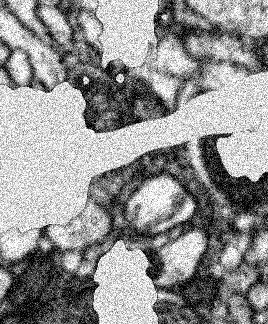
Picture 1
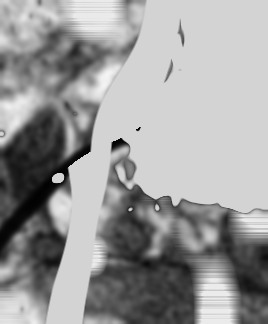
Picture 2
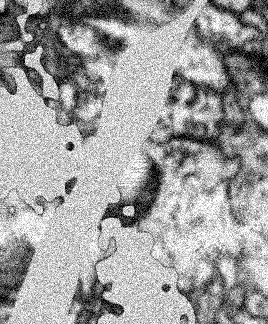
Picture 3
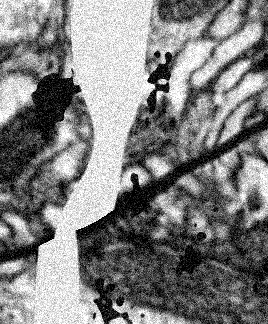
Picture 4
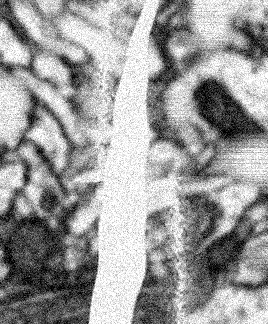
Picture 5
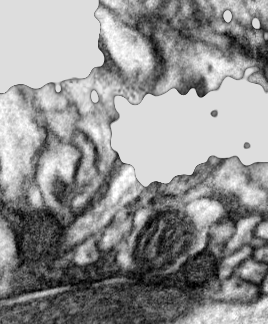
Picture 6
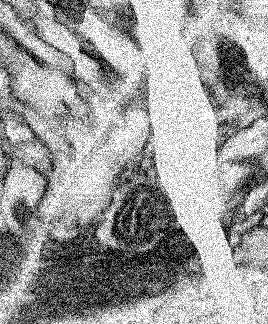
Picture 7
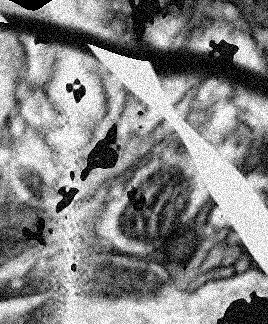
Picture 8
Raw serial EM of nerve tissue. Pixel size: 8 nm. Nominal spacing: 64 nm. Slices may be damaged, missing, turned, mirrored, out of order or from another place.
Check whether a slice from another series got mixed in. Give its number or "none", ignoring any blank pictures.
3

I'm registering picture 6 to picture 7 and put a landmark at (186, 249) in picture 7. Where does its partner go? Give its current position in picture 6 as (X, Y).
(202, 273)

